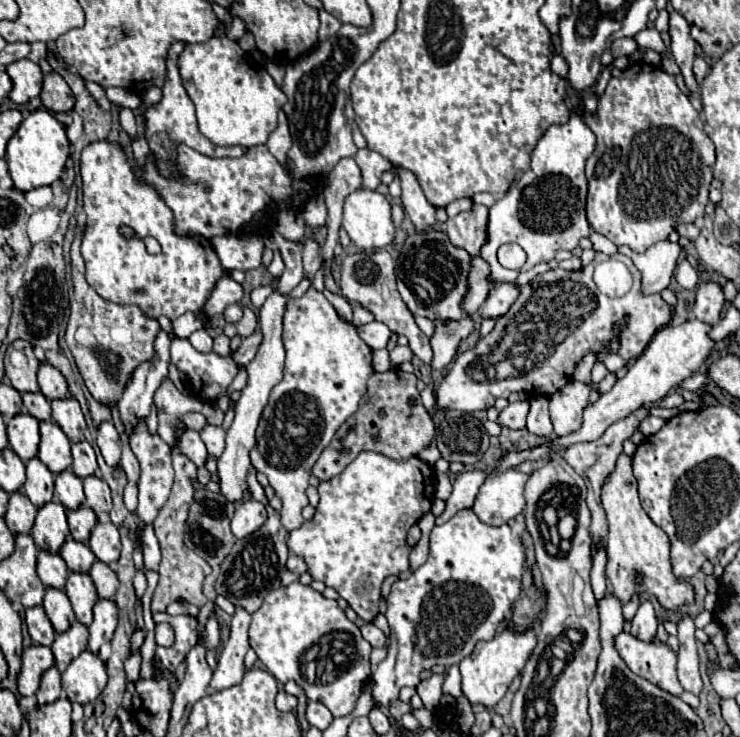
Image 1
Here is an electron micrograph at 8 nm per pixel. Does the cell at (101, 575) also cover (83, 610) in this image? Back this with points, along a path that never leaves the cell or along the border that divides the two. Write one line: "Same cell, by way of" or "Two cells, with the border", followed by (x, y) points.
Two cells, with the border (89, 574), (90, 578), (92, 578), (92, 582), (94, 582), (94, 586), (96, 592), (98, 593), (99, 599)

